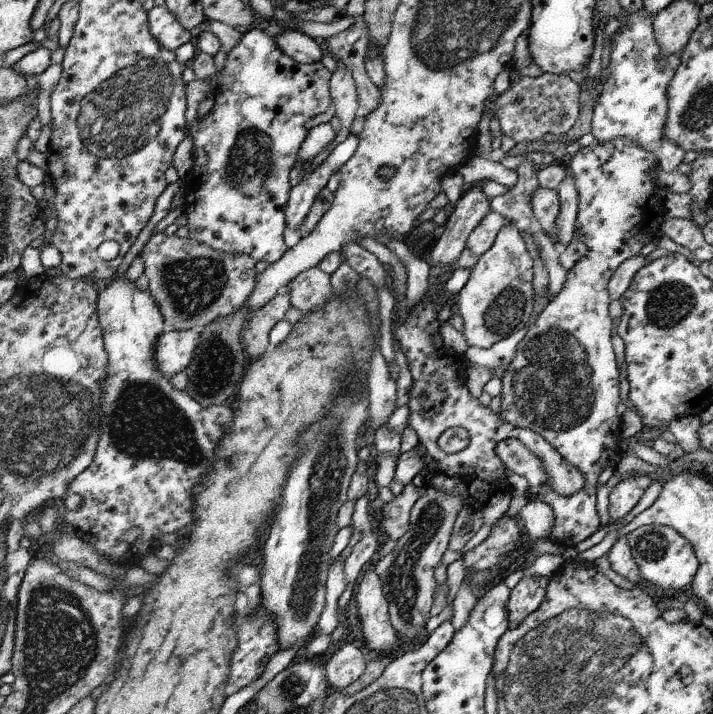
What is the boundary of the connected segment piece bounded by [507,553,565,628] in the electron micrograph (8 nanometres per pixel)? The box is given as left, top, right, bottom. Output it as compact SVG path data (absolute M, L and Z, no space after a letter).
M545 553L526 566L522 580L511 589L507 606L508 628L522 624L542 604L550 578L564 562L560 555Z

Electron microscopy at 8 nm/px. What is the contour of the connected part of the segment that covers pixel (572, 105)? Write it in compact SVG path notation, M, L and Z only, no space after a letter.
M544 73L537 78L524 74L520 82L512 83L506 92L497 96L491 113L498 118L502 134L517 143L540 140L548 132L555 136L566 135L578 120L580 92L579 84L567 74Z

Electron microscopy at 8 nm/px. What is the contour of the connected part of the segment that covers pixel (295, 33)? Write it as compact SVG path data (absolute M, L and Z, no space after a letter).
M294 29L284 30L281 34L274 37L276 46L300 64L312 64L322 58L324 51L316 43L316 40L310 38L303 32Z

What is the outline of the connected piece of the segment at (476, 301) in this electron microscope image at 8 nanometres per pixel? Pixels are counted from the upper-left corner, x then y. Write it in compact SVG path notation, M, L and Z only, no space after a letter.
M510 223L498 232L492 248L479 256L473 268L468 281L458 293L456 304L464 320L463 335L467 346L487 349L529 322L535 301L532 283L534 260L521 231Z

